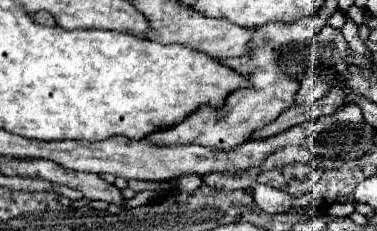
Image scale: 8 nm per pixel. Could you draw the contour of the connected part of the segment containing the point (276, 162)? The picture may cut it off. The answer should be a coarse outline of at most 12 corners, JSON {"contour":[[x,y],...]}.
{"contour":[[296,145],[274,151],[262,169],[282,167],[286,163],[308,163],[312,153]]}

